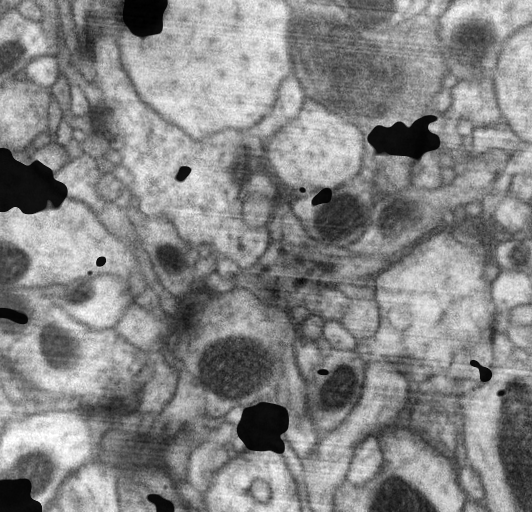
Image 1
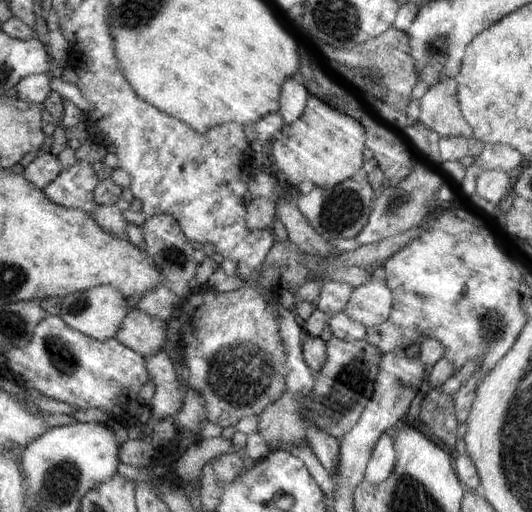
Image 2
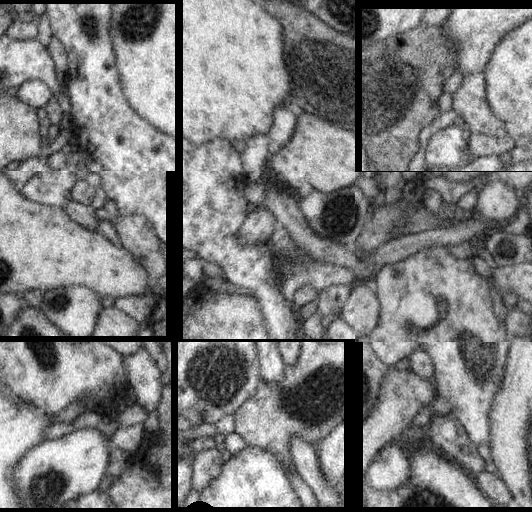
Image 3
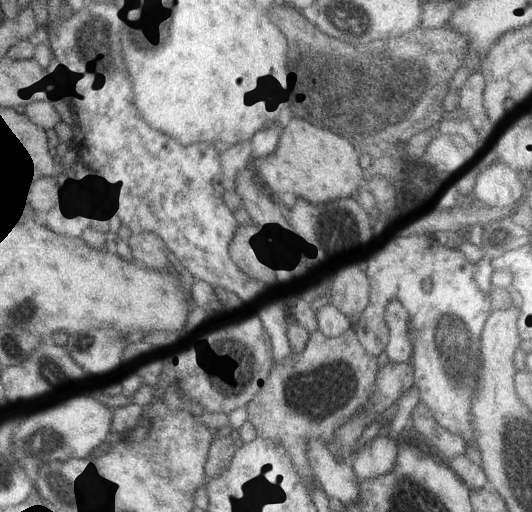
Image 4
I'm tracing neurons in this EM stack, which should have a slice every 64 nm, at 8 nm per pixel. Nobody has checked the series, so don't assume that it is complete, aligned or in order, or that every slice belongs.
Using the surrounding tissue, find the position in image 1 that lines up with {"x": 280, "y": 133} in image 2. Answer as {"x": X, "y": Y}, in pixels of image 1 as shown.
{"x": 274, "y": 137}

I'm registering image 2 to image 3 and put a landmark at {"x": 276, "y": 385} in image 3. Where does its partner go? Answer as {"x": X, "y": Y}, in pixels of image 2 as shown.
{"x": 298, "y": 387}

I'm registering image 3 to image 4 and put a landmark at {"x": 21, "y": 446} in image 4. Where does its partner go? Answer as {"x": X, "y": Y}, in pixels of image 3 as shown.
{"x": 37, "y": 486}

